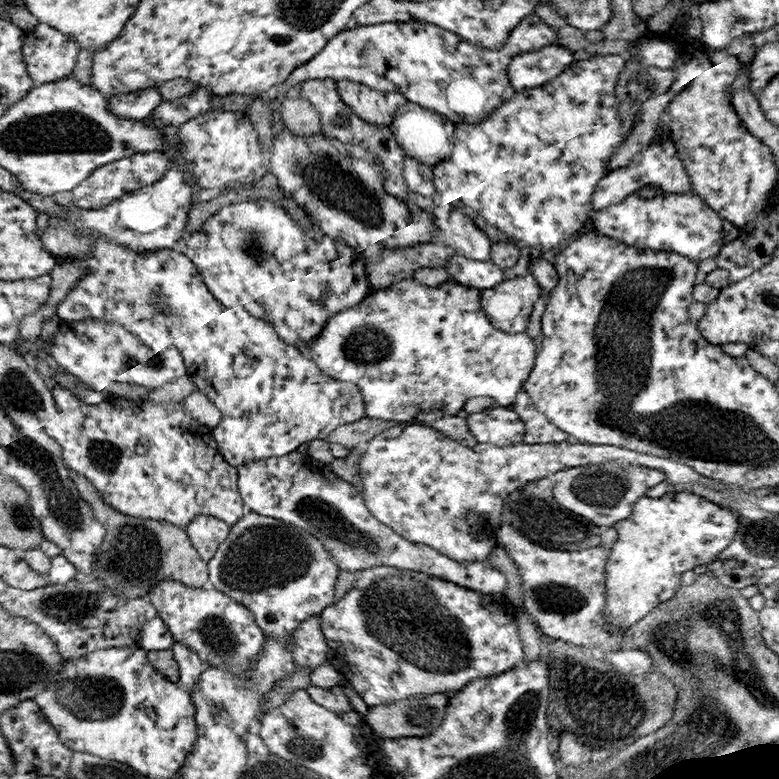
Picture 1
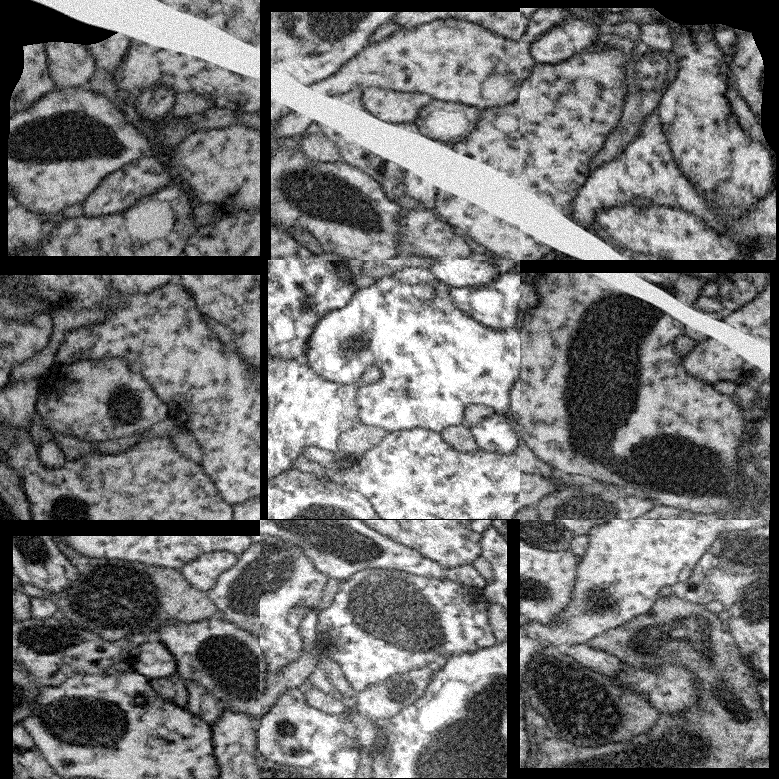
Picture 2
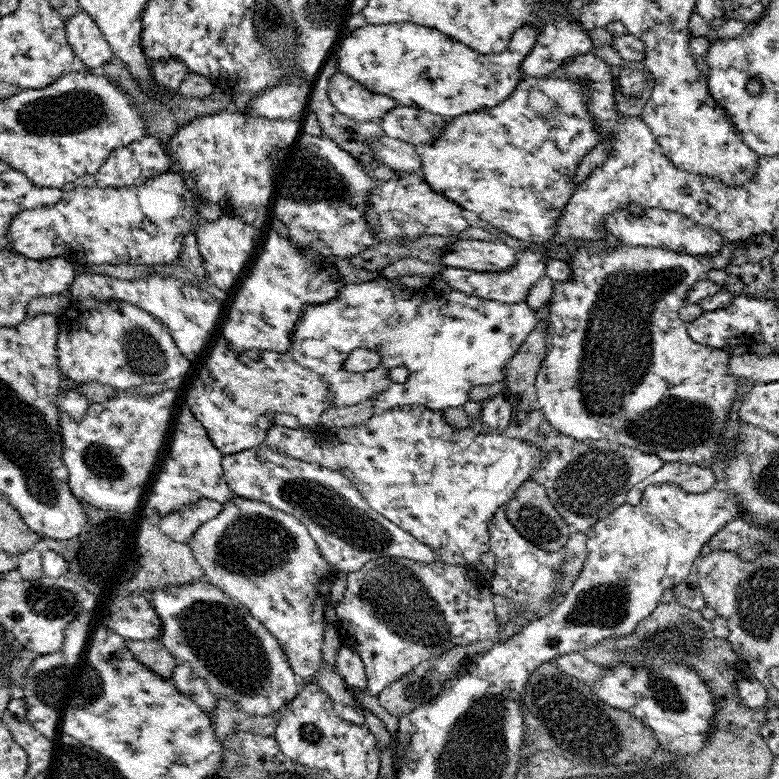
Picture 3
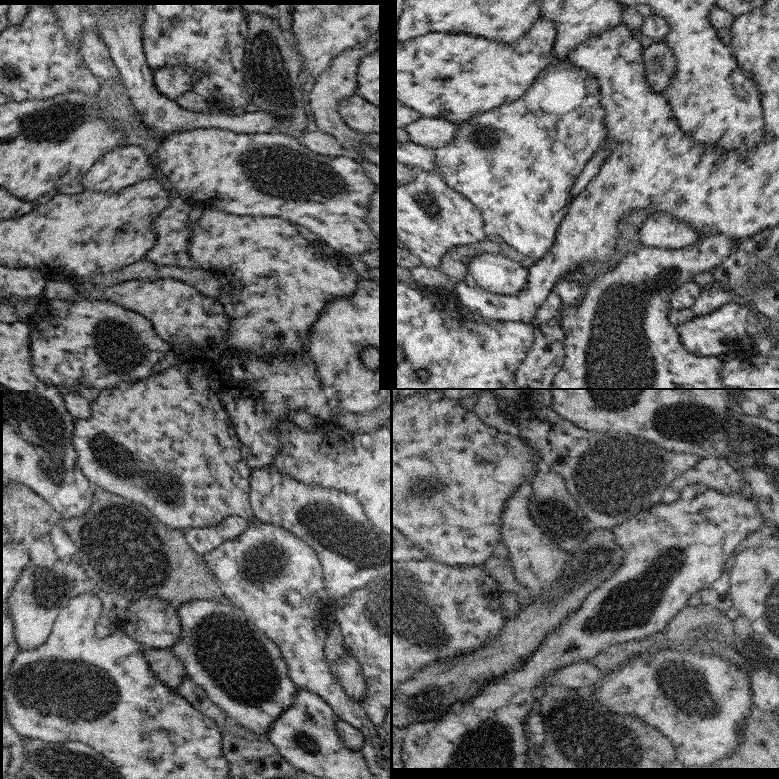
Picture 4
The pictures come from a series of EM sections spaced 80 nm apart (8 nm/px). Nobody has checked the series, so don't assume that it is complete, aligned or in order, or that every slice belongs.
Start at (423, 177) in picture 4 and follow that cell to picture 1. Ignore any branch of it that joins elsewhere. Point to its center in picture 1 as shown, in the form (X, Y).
(453, 229)

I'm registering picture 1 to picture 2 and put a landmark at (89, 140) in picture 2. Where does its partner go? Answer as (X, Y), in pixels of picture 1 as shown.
(78, 135)

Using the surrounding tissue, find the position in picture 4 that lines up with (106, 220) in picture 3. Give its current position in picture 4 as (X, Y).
(81, 229)

